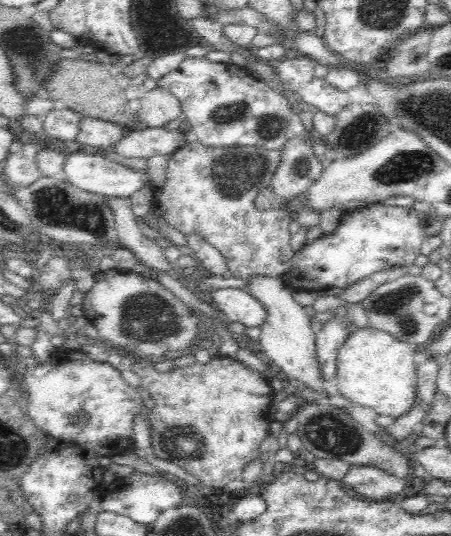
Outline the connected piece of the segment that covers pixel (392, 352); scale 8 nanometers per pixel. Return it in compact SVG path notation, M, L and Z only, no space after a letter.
M357 328L346 338L345 344L337 352L337 380L338 390L344 398L349 398L354 405L371 408L378 416L390 416L398 418L412 406L417 389L417 364L414 363L414 356L418 348L414 344L391 336L388 332L372 328Z

